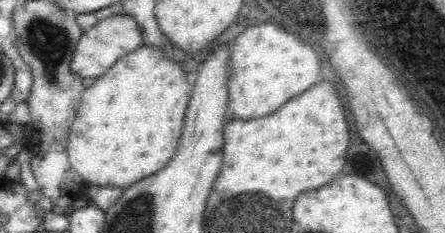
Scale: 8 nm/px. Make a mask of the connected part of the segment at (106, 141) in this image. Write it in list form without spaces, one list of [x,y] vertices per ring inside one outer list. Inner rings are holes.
[[[143,44],[121,57],[82,94],[66,143],[73,171],[87,183],[114,189],[128,189],[135,182],[156,174],[168,166],[176,153],[189,99],[185,70],[180,63],[165,56],[161,49]]]

